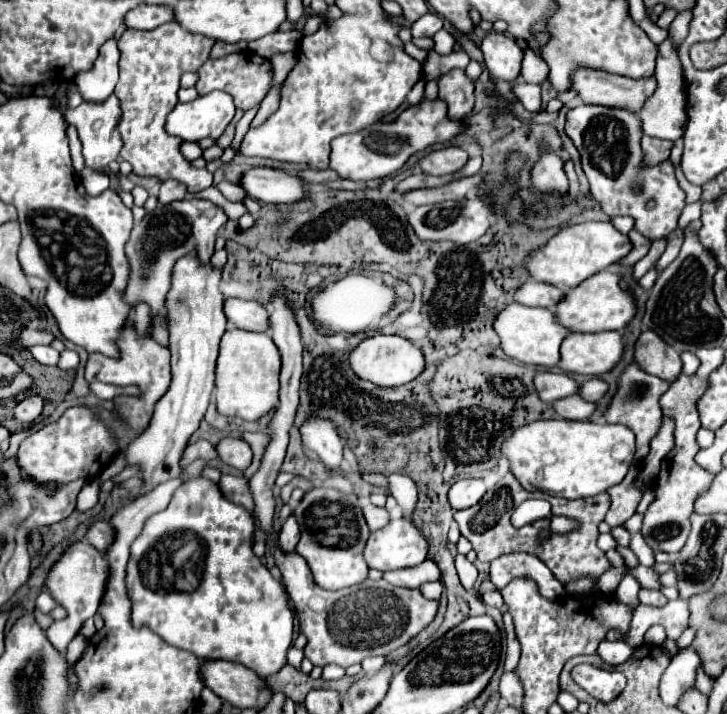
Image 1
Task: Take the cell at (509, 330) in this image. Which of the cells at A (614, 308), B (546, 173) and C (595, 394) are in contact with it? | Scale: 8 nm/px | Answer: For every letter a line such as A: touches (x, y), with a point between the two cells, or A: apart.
A: touches (559, 323)
B: apart
C: apart

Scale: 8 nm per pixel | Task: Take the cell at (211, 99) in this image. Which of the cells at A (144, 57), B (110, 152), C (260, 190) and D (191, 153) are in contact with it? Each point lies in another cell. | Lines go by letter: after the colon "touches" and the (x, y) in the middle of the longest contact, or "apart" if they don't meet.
A: touches (166, 121)
B: apart
C: apart
D: touches (190, 140)

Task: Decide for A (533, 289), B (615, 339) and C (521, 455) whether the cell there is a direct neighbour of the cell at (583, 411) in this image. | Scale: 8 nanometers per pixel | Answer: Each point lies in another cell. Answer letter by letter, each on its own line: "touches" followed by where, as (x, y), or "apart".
A: apart
B: apart
C: touches (571, 419)

